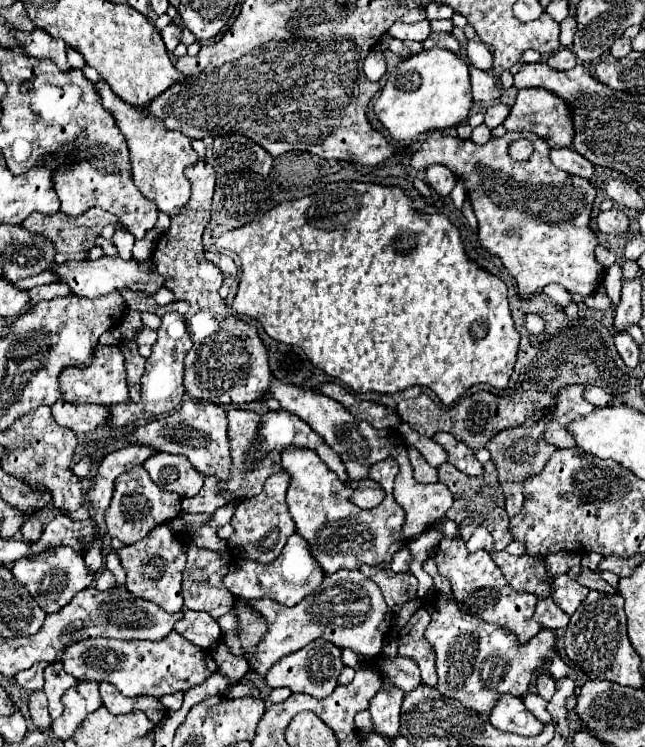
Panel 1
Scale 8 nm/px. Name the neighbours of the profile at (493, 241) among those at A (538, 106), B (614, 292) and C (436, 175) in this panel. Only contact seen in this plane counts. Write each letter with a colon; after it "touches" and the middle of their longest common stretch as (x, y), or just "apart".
A: touches (534, 134)
B: touches (602, 277)
C: touches (444, 166)

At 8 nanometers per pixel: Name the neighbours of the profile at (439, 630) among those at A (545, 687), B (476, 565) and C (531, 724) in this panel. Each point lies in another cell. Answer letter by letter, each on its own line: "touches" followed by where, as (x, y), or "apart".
A: touches (537, 675)
B: touches (495, 624)
C: touches (499, 696)

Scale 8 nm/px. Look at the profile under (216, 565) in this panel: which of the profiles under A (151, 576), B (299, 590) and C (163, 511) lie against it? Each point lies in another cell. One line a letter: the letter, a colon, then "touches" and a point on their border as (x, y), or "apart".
A: touches (182, 574)
B: touches (223, 582)
C: apart

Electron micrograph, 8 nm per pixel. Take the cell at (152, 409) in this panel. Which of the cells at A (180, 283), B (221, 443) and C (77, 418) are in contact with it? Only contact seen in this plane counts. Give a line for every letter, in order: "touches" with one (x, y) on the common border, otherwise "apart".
A: touches (186, 355)
B: touches (170, 411)
C: touches (110, 414)

